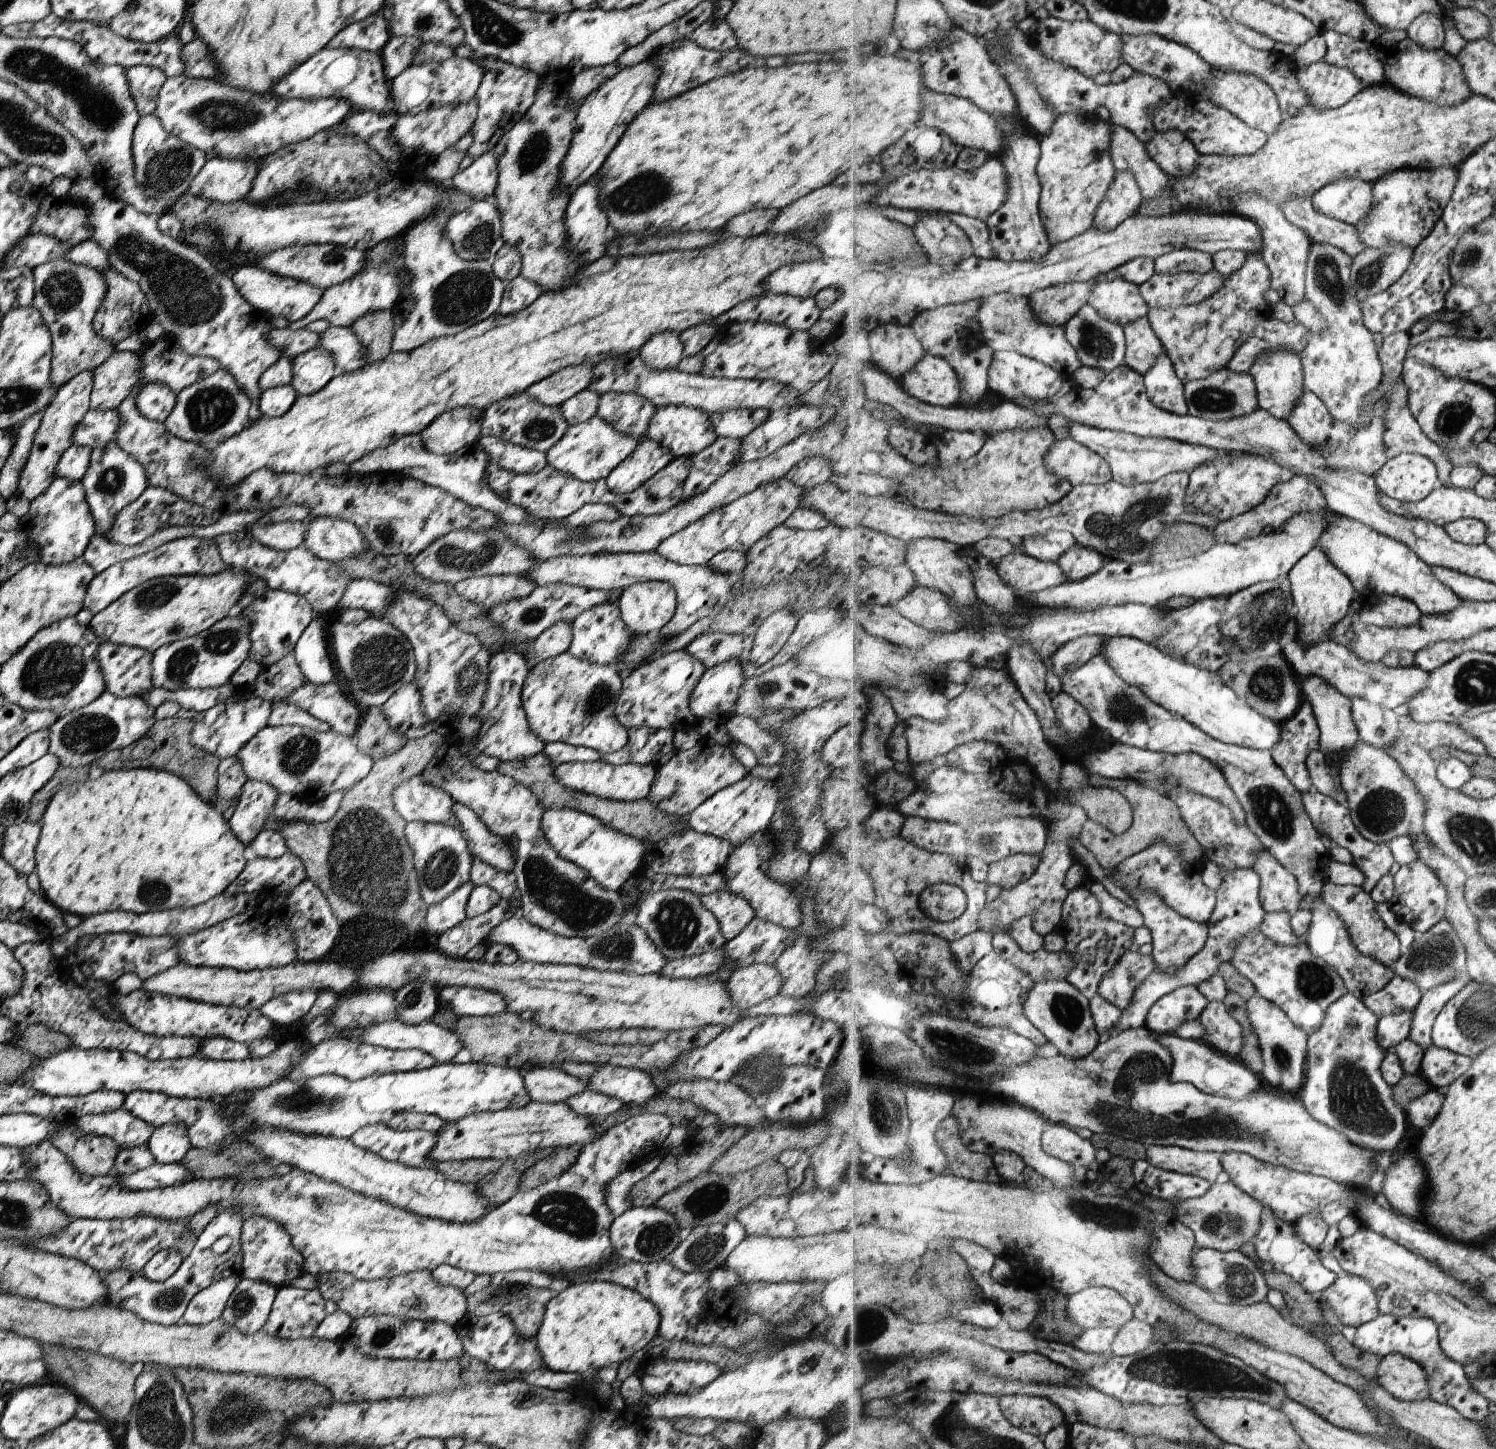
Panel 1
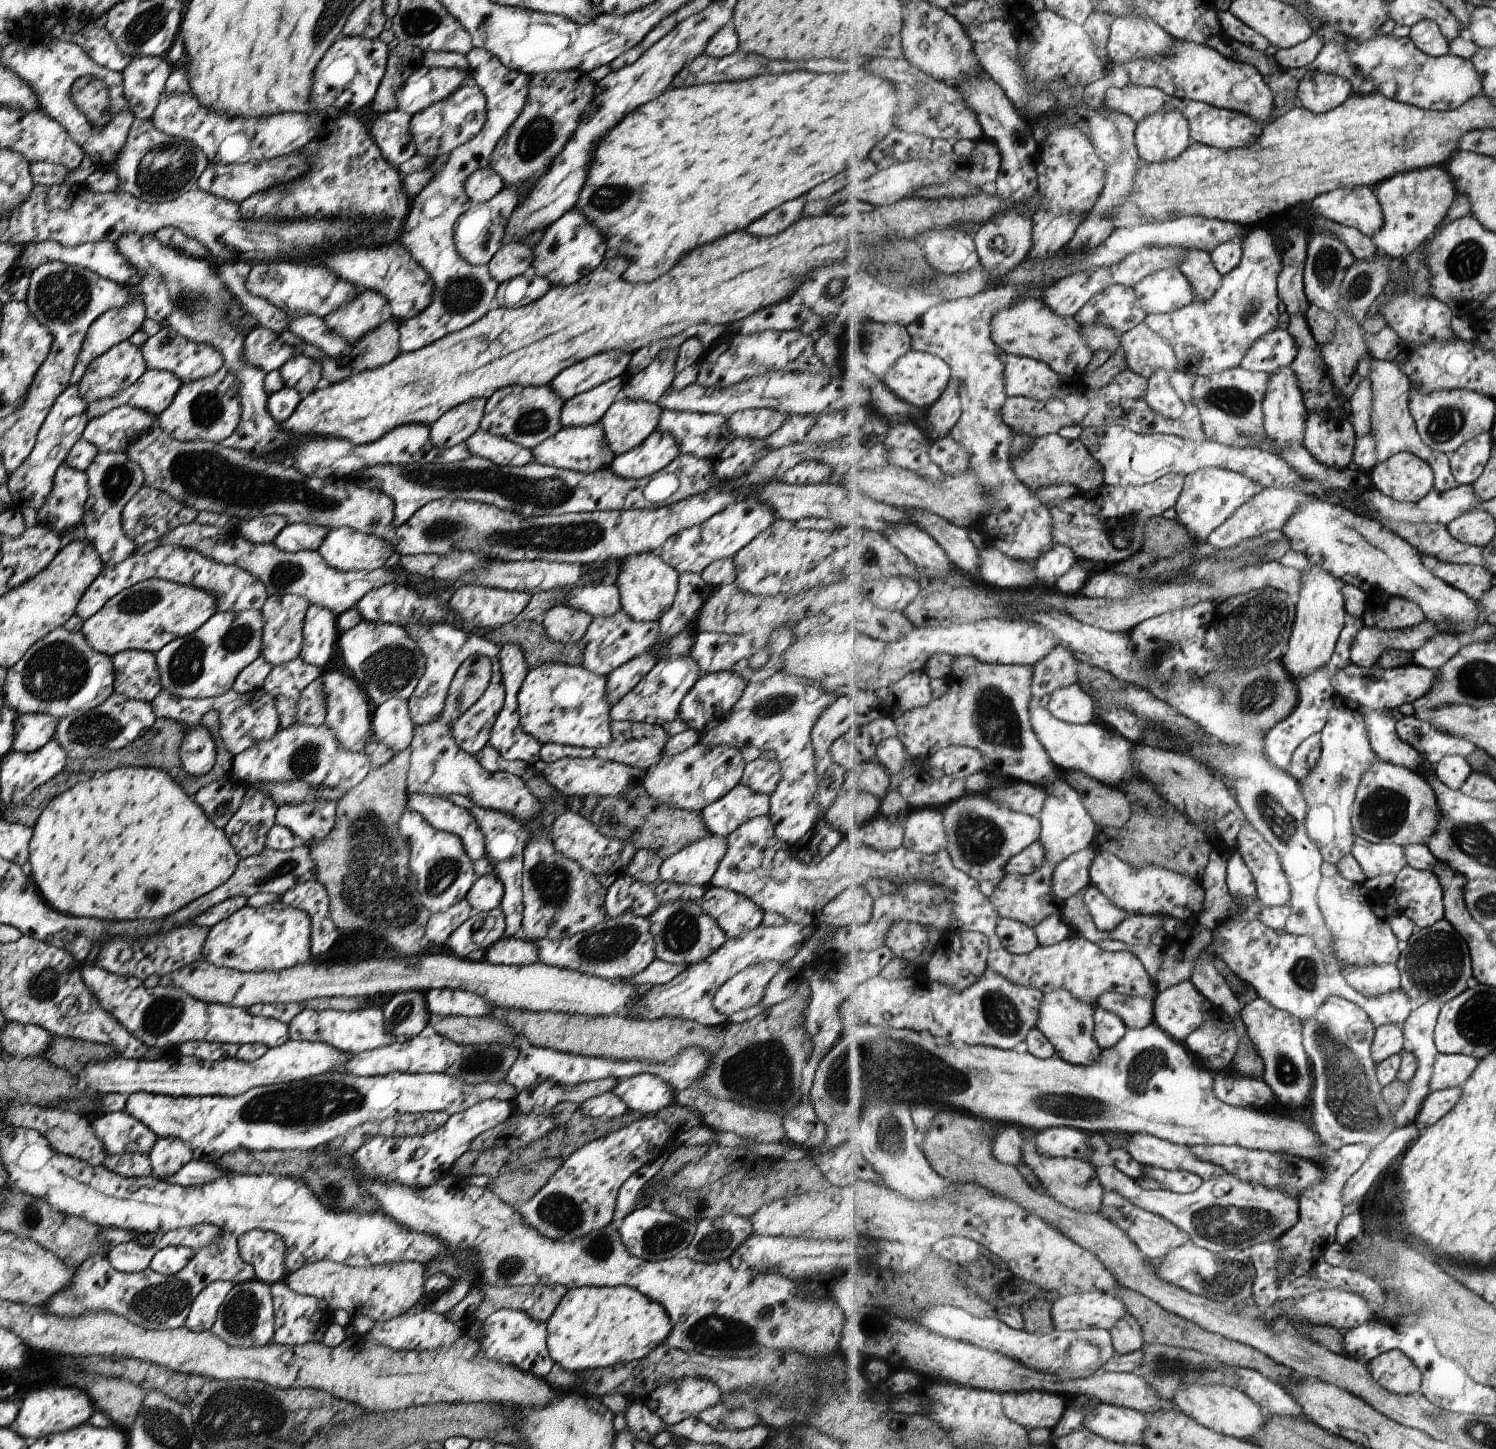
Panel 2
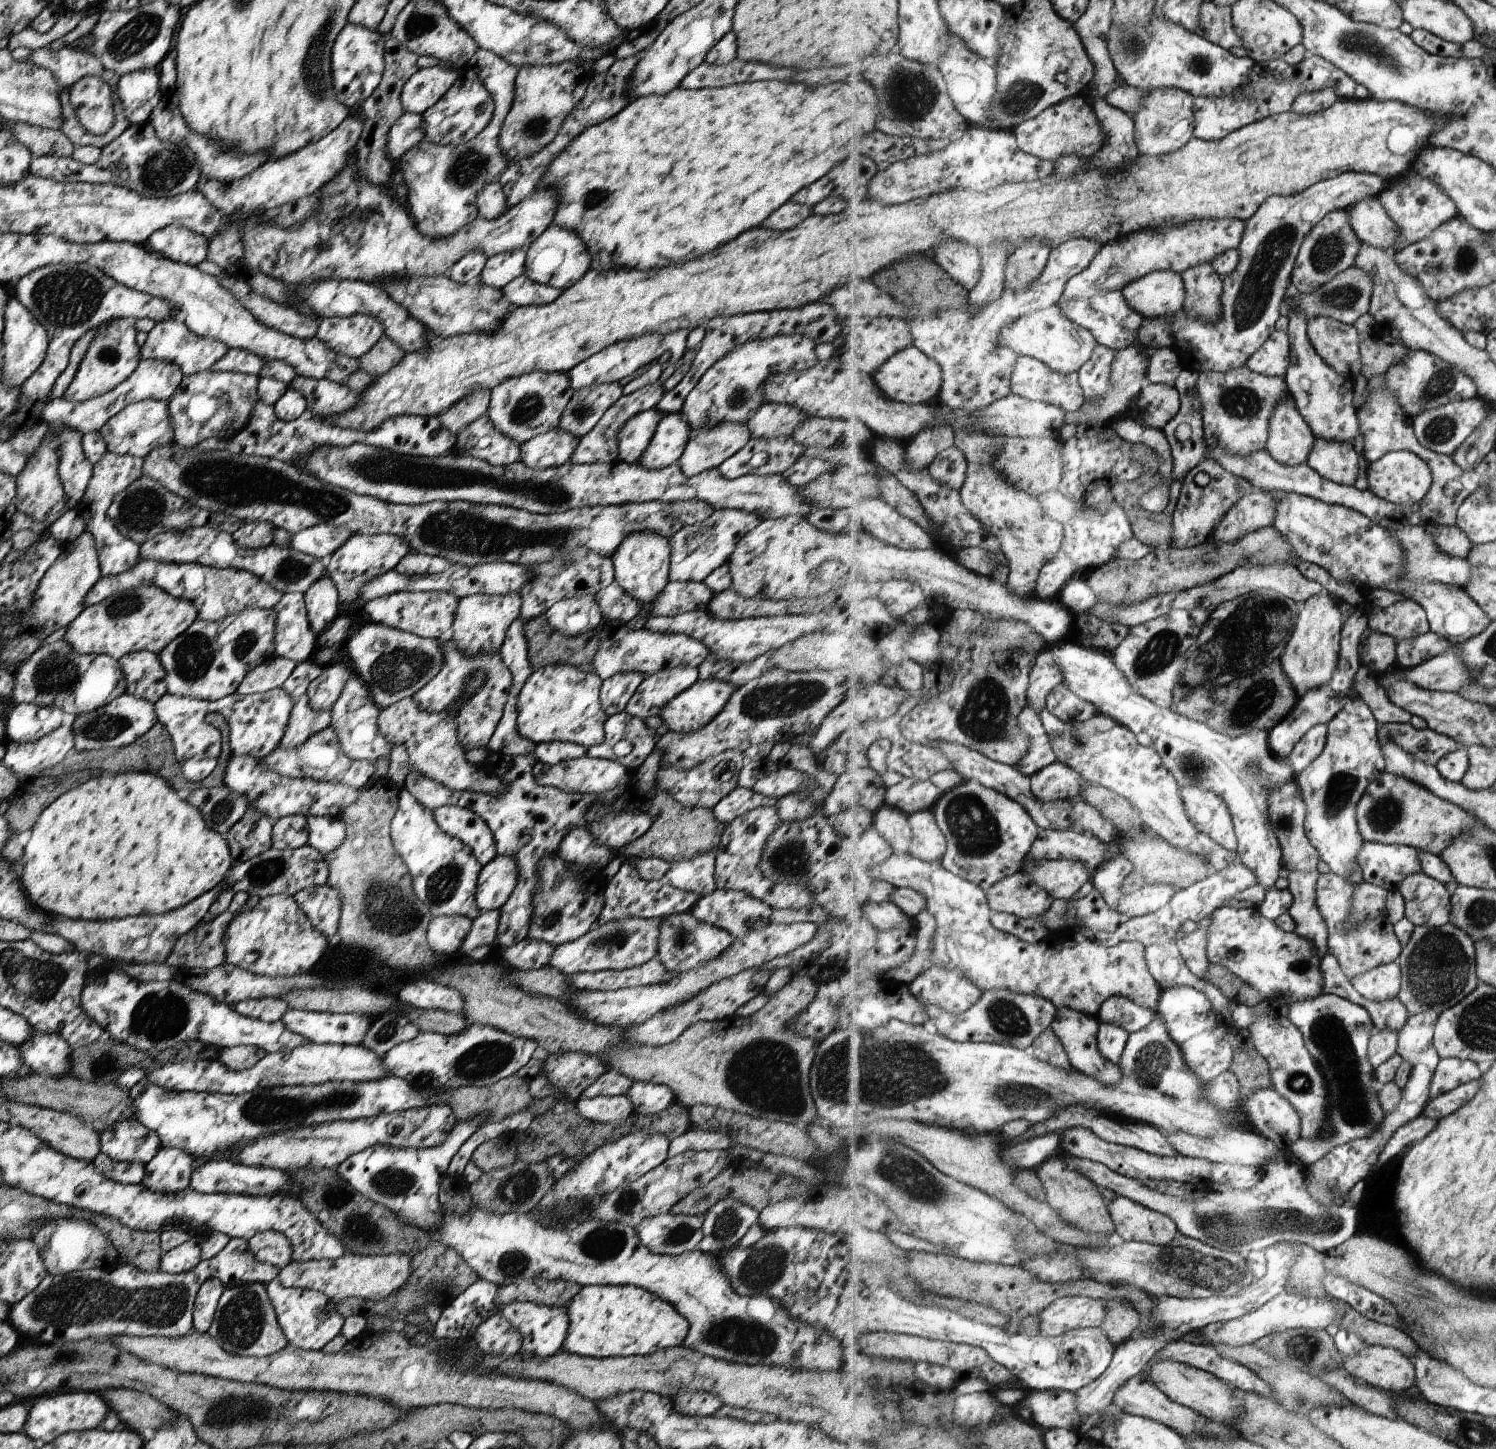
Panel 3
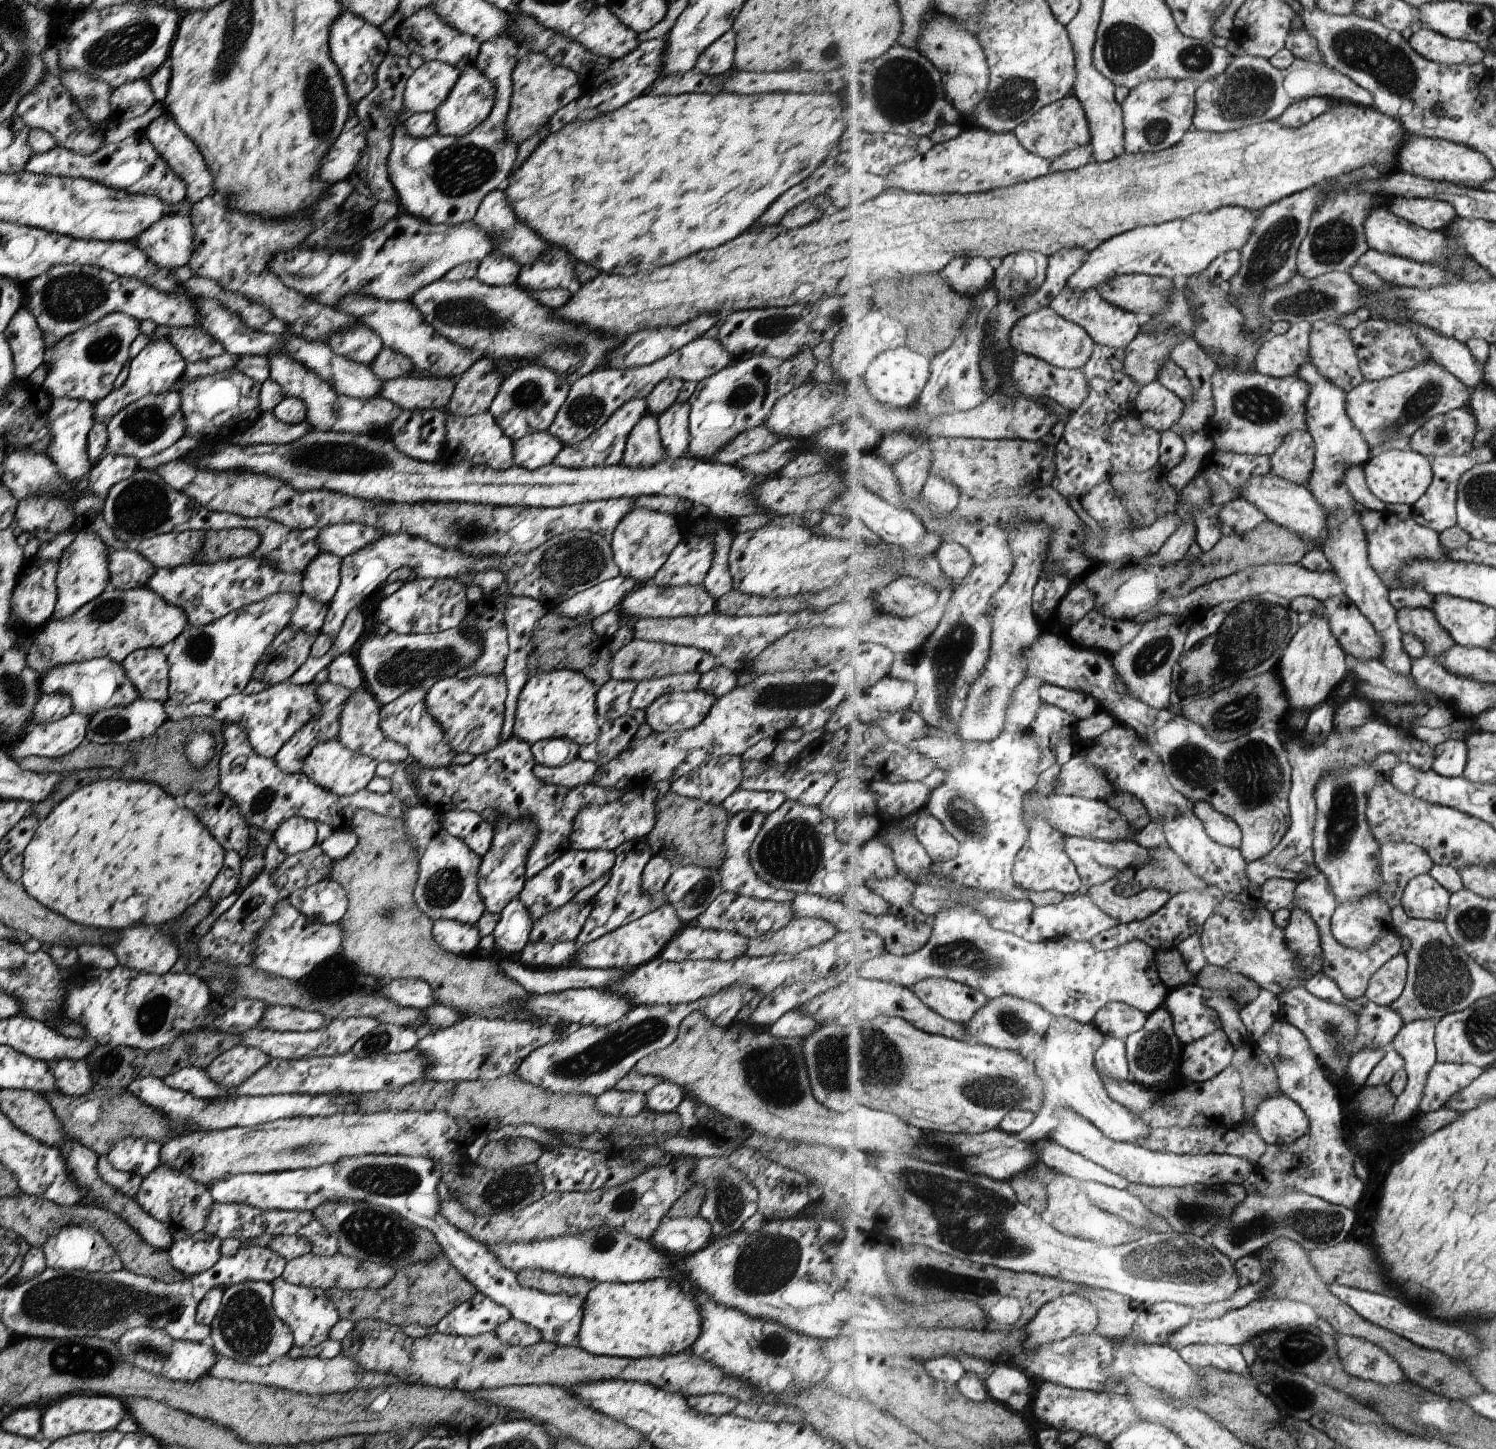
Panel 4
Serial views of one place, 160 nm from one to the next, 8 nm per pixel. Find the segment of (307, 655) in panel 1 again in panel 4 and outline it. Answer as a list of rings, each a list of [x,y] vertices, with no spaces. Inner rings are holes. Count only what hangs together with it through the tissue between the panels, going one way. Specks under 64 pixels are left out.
[[[319,552],[302,570],[301,592],[320,603],[329,604],[340,581],[340,562],[334,554]]]

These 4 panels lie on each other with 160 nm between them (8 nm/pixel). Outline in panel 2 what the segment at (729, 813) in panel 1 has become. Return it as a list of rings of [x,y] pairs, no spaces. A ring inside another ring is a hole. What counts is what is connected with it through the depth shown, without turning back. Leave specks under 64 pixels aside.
[[[738,783],[724,796],[699,811],[710,835],[725,838],[751,818],[768,815],[769,795],[753,792]]]

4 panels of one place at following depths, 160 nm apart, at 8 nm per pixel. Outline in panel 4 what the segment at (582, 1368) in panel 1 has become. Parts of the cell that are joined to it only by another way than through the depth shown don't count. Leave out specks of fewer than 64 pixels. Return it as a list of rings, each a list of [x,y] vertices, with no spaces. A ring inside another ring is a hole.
[[[656,1278],[634,1283],[600,1282],[584,1296],[577,1346],[592,1355],[640,1359],[676,1355],[689,1349],[700,1335],[701,1317],[698,1302],[691,1291],[680,1287],[675,1279]]]

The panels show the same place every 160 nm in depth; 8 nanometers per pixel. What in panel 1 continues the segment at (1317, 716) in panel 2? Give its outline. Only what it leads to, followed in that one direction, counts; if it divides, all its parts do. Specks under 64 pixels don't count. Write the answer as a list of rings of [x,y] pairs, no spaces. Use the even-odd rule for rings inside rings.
[[[1304,699],[1299,710],[1281,725],[1282,739],[1272,750],[1275,762],[1301,794],[1311,791],[1313,784],[1306,760],[1313,751],[1320,750],[1320,730],[1312,704]]]

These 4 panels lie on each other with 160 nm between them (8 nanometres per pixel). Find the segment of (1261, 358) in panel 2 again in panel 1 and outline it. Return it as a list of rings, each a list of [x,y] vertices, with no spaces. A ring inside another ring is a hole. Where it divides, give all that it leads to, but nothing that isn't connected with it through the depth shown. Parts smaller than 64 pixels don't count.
[[[1272,318],[1263,321],[1248,342],[1236,352],[1228,367],[1235,372],[1249,373],[1253,365],[1268,353],[1289,351],[1300,356],[1308,345],[1308,340],[1305,340],[1307,330],[1309,328],[1301,323],[1294,326],[1292,322],[1285,324]]]

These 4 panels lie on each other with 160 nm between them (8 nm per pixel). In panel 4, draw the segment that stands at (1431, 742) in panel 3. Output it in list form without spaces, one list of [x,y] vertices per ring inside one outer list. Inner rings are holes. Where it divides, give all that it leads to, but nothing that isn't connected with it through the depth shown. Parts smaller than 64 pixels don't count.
[[[1377,717],[1369,719],[1367,723],[1356,729],[1340,731],[1334,726],[1326,736],[1326,740],[1318,747],[1314,747],[1303,737],[1305,730],[1293,732],[1286,719],[1275,722],[1273,727],[1279,732],[1281,740],[1285,742],[1292,764],[1290,792],[1292,826],[1284,839],[1269,855],[1248,863],[1246,874],[1257,888],[1261,888],[1267,880],[1275,877],[1298,881],[1299,876],[1303,876],[1305,872],[1309,872],[1313,866],[1316,866],[1316,852],[1314,851],[1314,828],[1317,814],[1316,790],[1329,774],[1331,776],[1339,775],[1344,769],[1349,769],[1351,766],[1369,765],[1381,753],[1395,753],[1399,760],[1408,762],[1422,771],[1431,769],[1436,758],[1436,747],[1417,740],[1413,734],[1409,734],[1409,731],[1394,727],[1387,720]]]

